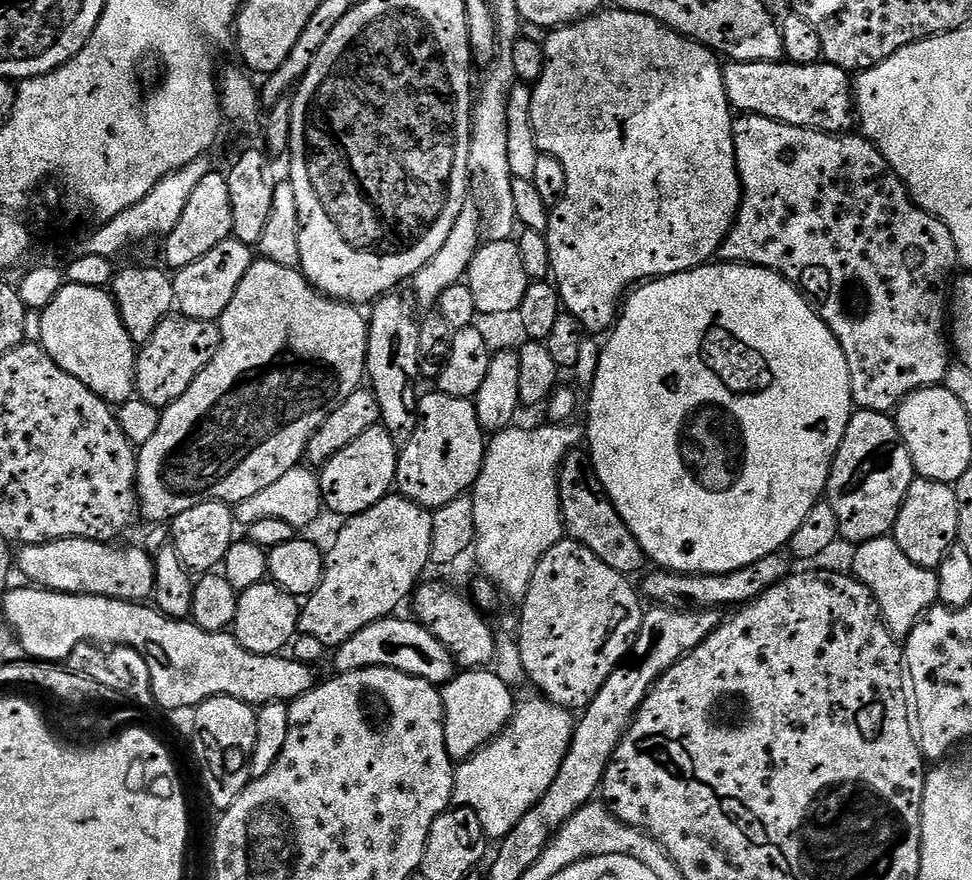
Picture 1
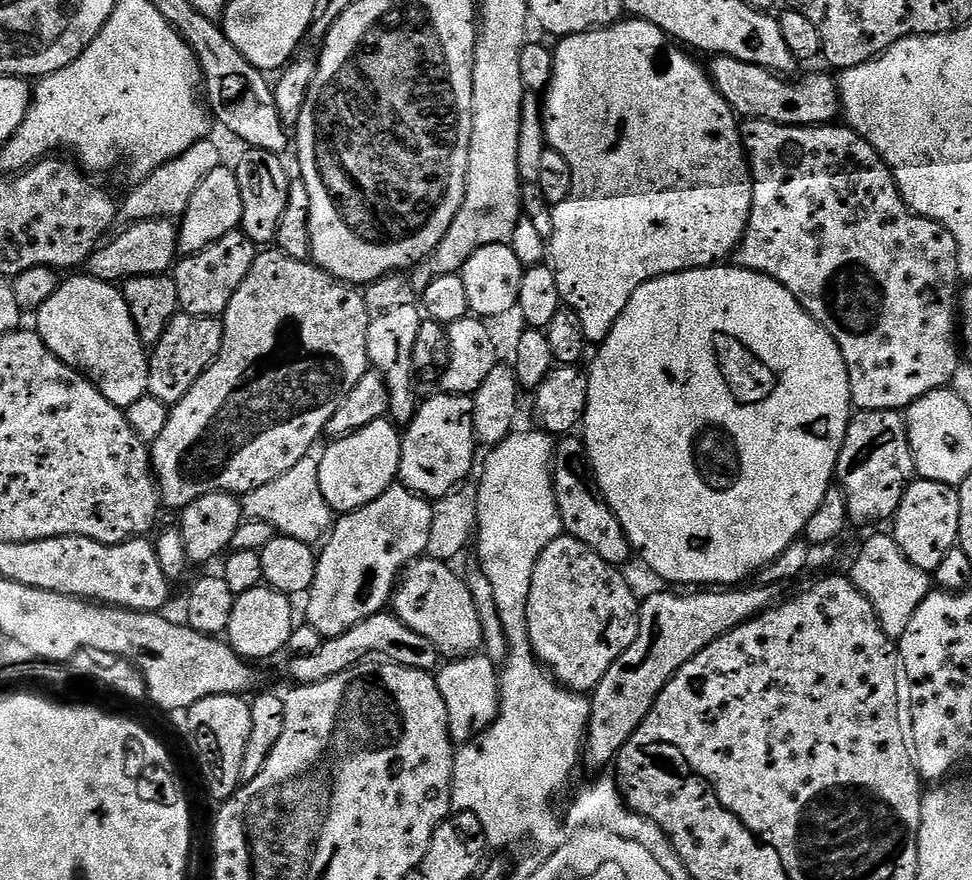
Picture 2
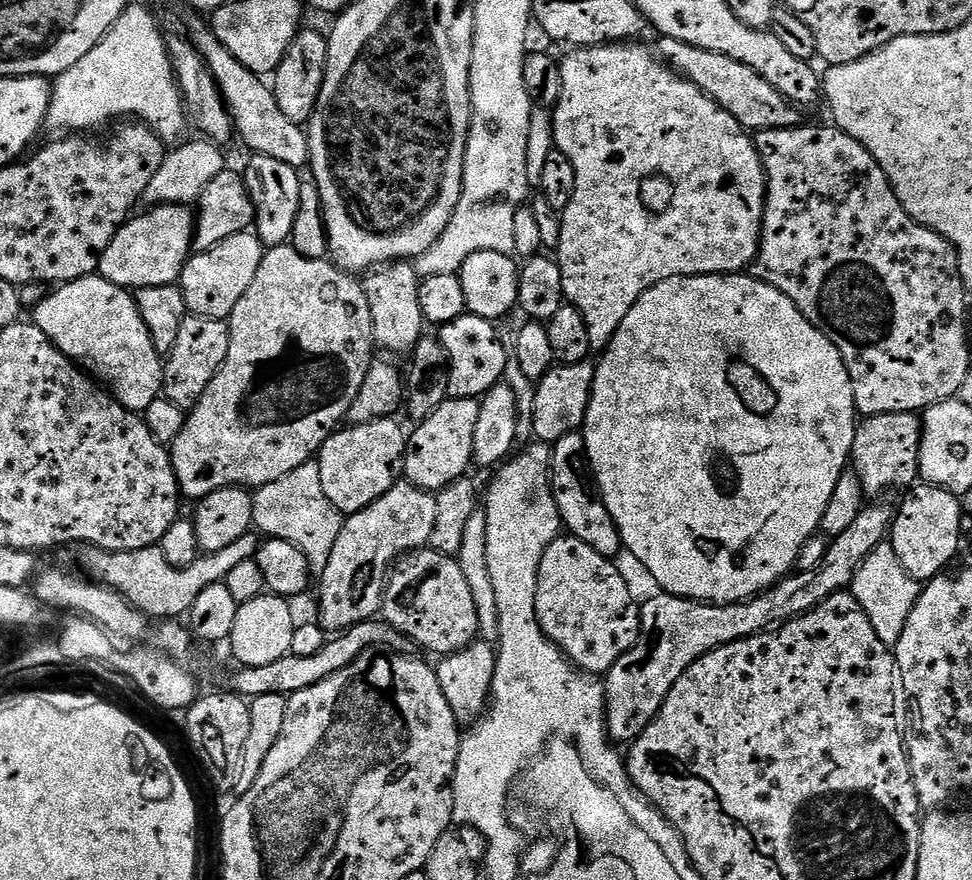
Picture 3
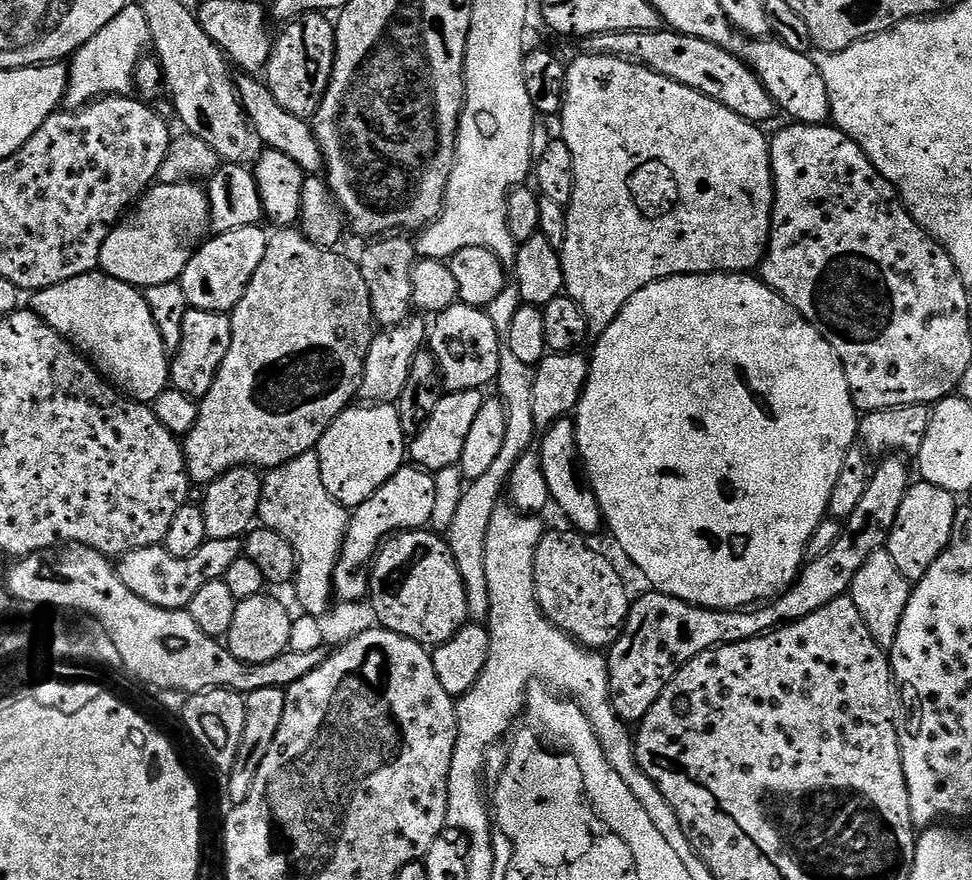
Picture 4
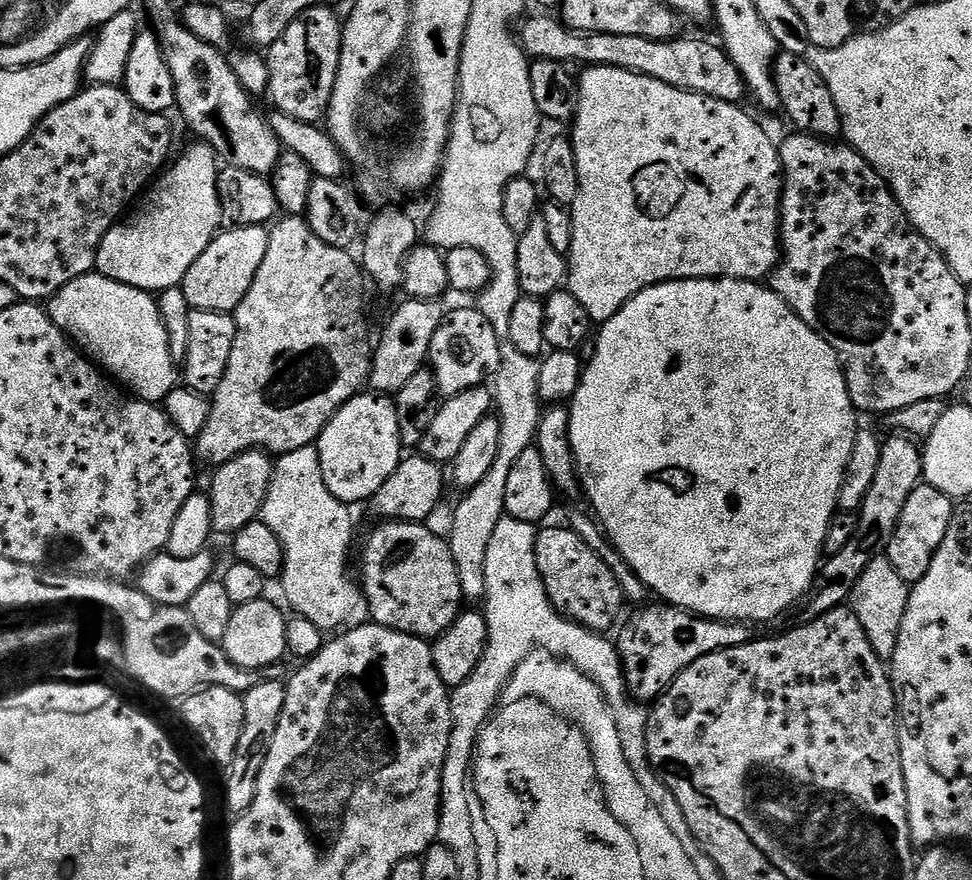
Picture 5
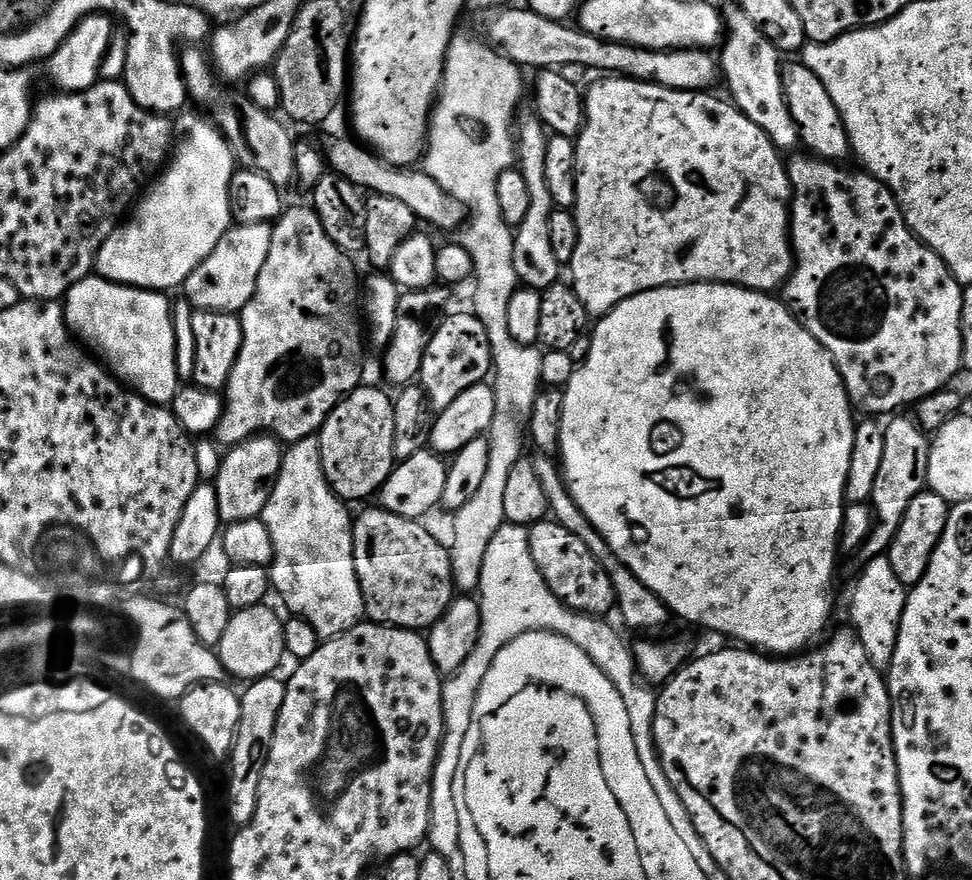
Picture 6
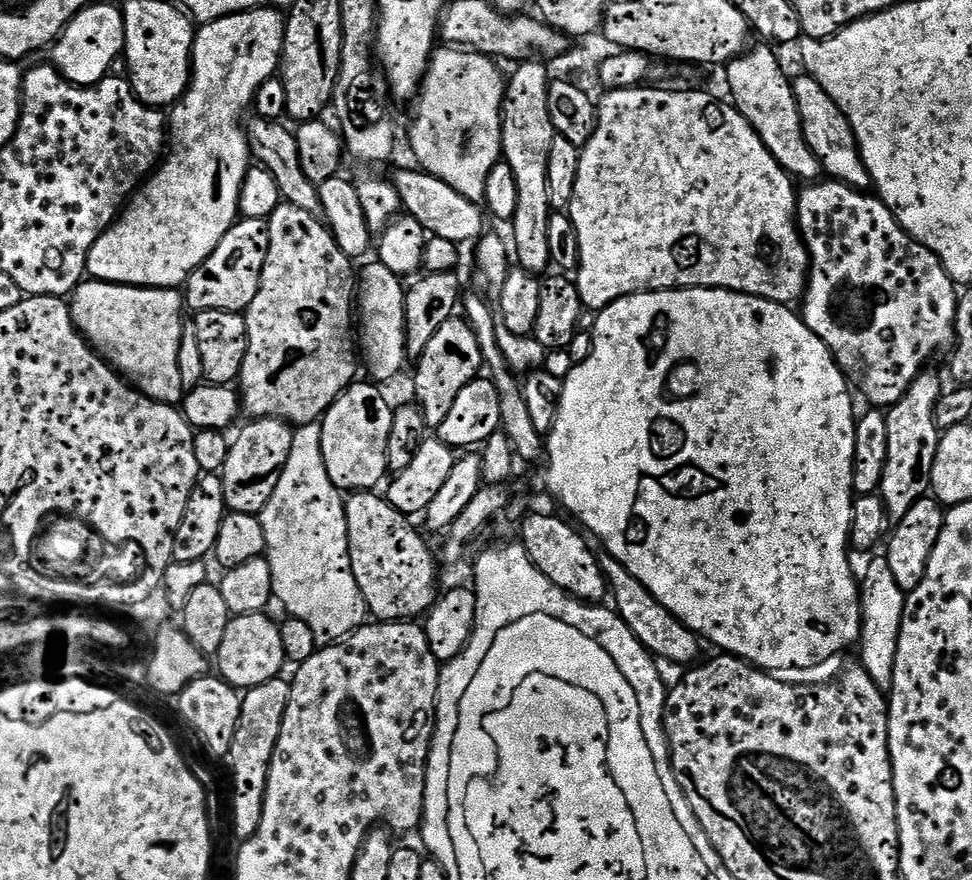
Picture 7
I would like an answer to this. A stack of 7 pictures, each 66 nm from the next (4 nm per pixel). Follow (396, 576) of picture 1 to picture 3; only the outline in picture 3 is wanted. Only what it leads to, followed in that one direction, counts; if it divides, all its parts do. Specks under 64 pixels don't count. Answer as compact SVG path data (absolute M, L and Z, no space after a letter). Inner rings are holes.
M398 482L390 490L386 490L386 494L382 494L382 498L378 498L374 502L370 502L370 506L366 506L362 510L351 513L345 519L342 530L338 534L338 542L334 542L334 550L330 550L328 561L326 562L326 570L318 573L318 584L320 580L320 617L318 623L321 628L329 633L336 634L341 630L347 630L354 624L360 624L363 620L371 620L380 612L380 603L384 600L384 581L388 579L388 573L397 559L410 552L416 547L423 547L429 543L434 529L434 522L437 519L436 497L433 493L425 492L423 488L417 488L416 485L407 482Z

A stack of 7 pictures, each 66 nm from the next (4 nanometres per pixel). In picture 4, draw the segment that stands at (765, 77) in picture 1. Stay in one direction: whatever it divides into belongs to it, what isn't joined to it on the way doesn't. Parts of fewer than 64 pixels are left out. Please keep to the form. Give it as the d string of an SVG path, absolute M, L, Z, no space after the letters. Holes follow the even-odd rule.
M630 30L590 36L587 37L586 44L589 53L597 56L617 56L654 70L682 86L690 86L695 92L706 94L706 98L714 98L714 102L726 106L726 110L734 110L734 114L738 114L749 124L760 126L763 125L763 120L777 115L776 103L772 101L766 86L762 86L756 73L740 57L727 52L714 42L706 42L702 38L671 30Z

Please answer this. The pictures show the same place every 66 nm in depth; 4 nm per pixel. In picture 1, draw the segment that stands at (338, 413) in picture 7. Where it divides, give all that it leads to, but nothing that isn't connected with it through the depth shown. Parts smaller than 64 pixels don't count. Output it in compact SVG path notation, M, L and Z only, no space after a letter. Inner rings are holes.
M383 424L374 425L366 434L360 435L346 450L338 450L330 462L326 462L318 472L320 477L320 499L323 507L337 512L340 518L357 516L370 506L377 504L383 496L393 491L396 482L396 467L400 461L398 446L394 438L384 429Z

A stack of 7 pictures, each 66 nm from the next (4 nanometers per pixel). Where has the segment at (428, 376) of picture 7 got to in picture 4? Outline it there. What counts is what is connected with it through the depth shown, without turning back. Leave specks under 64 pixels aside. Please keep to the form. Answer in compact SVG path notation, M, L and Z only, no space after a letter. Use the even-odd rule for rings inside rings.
M457 302L439 313L430 324L427 347L440 367L440 379L448 392L484 390L495 381L502 359L502 334L494 326L487 311Z

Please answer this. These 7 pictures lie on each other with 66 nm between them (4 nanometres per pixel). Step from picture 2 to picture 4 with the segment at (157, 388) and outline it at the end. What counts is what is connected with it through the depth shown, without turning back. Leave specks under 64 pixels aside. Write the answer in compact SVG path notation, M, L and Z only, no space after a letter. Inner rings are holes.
M189 308L182 322L182 342L170 360L170 384L194 401L201 401L214 386L214 378L222 366L222 358L230 351L232 337L231 315Z

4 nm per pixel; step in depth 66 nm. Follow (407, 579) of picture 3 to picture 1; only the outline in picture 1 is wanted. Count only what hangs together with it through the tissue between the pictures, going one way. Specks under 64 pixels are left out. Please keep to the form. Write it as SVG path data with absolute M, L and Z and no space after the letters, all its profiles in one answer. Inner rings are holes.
M432 580L421 583L417 587L414 595L411 597L410 605L414 611L414 618L446 650L450 650L452 657L456 659L457 665L464 670L484 670L493 663L496 654L496 635L493 628L491 629L486 622L485 616L466 596L460 592L455 592L448 584L443 584L440 580Z

